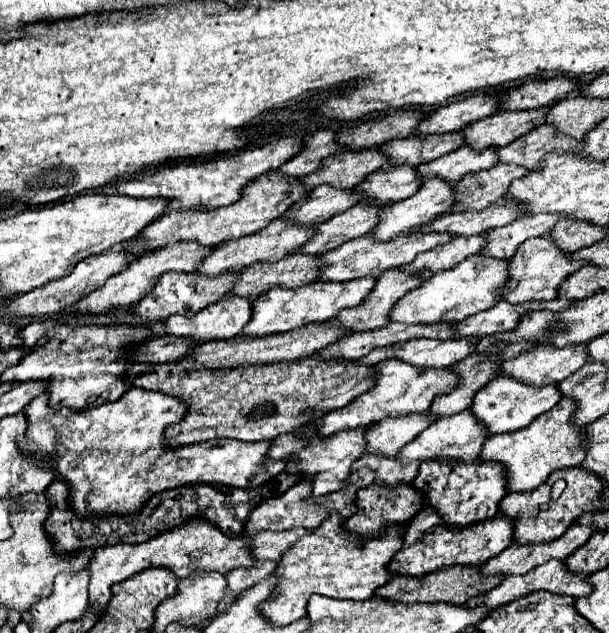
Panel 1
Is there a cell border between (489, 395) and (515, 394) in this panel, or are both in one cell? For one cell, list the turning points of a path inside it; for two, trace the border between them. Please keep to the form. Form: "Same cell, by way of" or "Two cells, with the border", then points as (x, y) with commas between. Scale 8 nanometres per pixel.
Same cell, by way of (504, 386)

